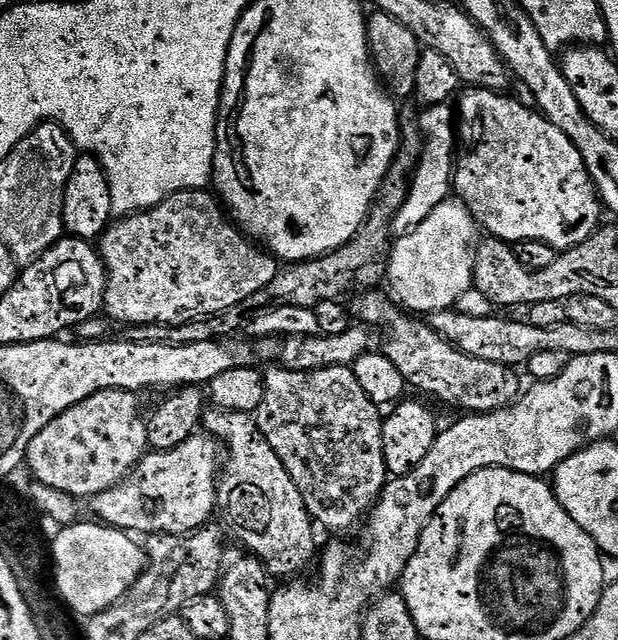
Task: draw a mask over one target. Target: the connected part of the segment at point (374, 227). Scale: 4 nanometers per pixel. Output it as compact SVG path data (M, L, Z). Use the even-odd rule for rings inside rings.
M403 107L401 109L398 153L394 156L393 162L390 163L390 169L385 180L382 181L382 187L378 189L378 194L374 197L374 204L370 207L370 215L366 217L366 223L363 224L362 229L349 242L344 246L340 246L334 252L329 252L326 256L316 257L315 260L300 260L279 267L276 278L272 278L272 282L268 282L268 286L264 290L256 290L256 294L252 294L252 298L244 298L244 302L240 302L228 310L220 310L220 314L204 316L201 320L189 320L187 324L144 324L134 326L129 329L129 339L134 340L137 344L195 344L196 342L208 342L209 340L225 341L227 338L237 337L234 335L241 328L243 331L253 317L264 314L269 308L304 306L305 308L314 309L320 302L342 300L351 294L357 293L359 290L377 289L381 285L378 283L381 280L383 283L388 276L390 250L392 247L393 218L396 214L400 214L400 210L406 201L406 196L410 193L410 184L414 180L414 172L418 169L420 149L422 147L422 128L418 125L419 109L417 107L414 108Z

